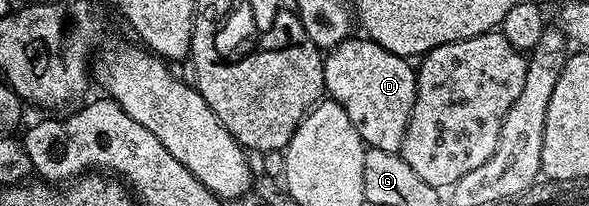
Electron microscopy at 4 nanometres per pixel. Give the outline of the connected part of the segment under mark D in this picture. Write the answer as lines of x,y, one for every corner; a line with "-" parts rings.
349,37
345,42
337,44
326,52
323,61
323,85
326,94
335,100
345,113
349,113
349,121
353,121
353,129
363,138
364,144
373,149
385,149
396,153
403,150
405,129
409,125
409,117
415,100
415,72
406,58
389,53
381,45
366,37

